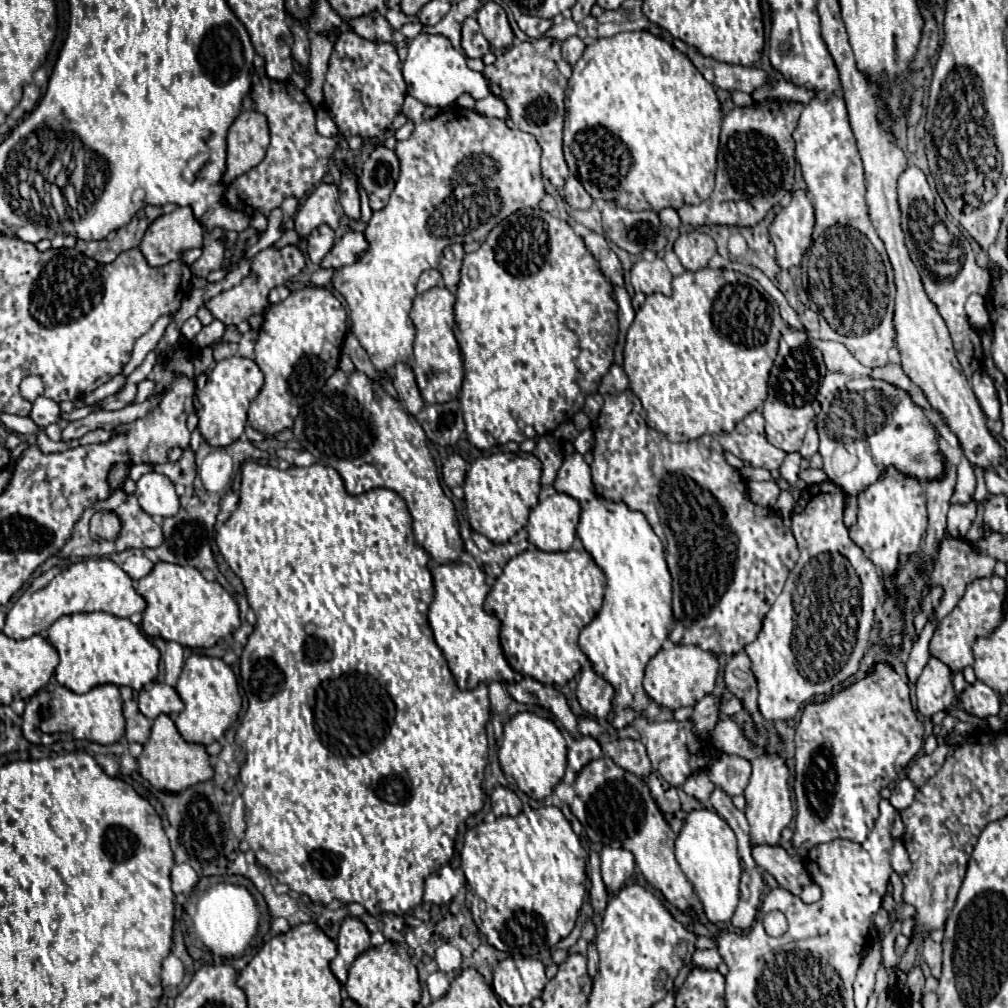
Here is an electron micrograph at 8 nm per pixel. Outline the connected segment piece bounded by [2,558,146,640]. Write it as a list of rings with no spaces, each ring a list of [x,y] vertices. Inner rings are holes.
[[[86,558],[62,570],[54,567],[34,578],[29,590],[8,610],[6,626],[2,632],[14,640],[24,640],[48,630],[64,614],[102,610],[118,618],[128,618],[134,612],[142,612],[144,608],[146,600],[134,590],[130,576],[118,564],[108,558]]]

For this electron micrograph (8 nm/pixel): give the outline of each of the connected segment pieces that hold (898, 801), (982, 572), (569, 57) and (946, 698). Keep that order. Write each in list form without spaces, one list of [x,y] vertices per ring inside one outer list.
[[[908,778],[896,782],[896,786],[892,788],[892,796],[890,796],[890,804],[896,810],[904,810],[906,806],[910,806],[910,802],[914,802],[914,792],[916,788],[912,786],[912,782]]]
[[[962,538],[944,540],[940,544],[940,554],[938,554],[938,560],[934,564],[934,572],[930,576],[930,586],[938,584],[944,588],[944,598],[942,598],[940,606],[934,610],[934,616],[938,620],[942,620],[946,614],[950,614],[950,610],[960,602],[962,594],[966,592],[966,586],[970,582],[976,582],[978,578],[992,578],[994,566],[996,566],[996,560],[990,558],[990,554],[982,554],[972,544],[968,544],[966,540],[962,540]]]
[[[572,36],[572,38],[568,38],[568,40],[562,42],[562,58],[572,66],[572,64],[576,64],[576,60],[582,56],[584,48],[586,48],[584,42],[582,42],[580,38]]]
[[[930,658],[922,676],[916,682],[916,698],[918,698],[918,712],[930,718],[936,712],[942,712],[952,700],[956,692],[952,688],[952,672],[946,664],[936,658]]]

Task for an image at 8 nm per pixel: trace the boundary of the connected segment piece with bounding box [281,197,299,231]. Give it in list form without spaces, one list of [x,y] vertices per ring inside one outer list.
[[[294,197],[286,198],[281,204],[281,209],[283,211],[283,220],[281,223],[281,230],[284,231],[284,225],[289,220],[289,217],[292,218],[295,216],[298,210],[298,200]]]

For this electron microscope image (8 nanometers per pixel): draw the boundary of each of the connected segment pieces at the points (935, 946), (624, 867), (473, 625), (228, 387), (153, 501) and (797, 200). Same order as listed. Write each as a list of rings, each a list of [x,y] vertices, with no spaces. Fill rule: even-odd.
[[[926,936],[924,944],[922,944],[922,958],[930,966],[932,976],[940,978],[940,970],[942,970],[942,946]]]
[[[604,846],[600,852],[600,860],[602,860],[602,880],[608,892],[616,894],[634,872],[634,854],[626,848]]]
[[[448,562],[434,566],[432,578],[434,600],[428,610],[428,622],[460,690],[470,690],[478,686],[478,682],[514,682],[516,672],[508,666],[500,648],[500,620],[482,610],[484,598],[490,590],[484,582],[484,570],[472,568],[470,564]]]
[[[232,356],[226,360],[220,360],[206,386],[198,392],[198,430],[204,436],[204,440],[212,448],[224,448],[238,438],[242,438],[246,422],[248,422],[248,406],[250,402],[258,396],[260,388],[264,384],[264,374],[256,366],[254,360],[242,358],[242,356]]]
[[[158,472],[144,474],[136,482],[136,500],[140,508],[150,516],[174,516],[178,514],[178,496],[174,492],[174,484]]]
[[[794,190],[788,206],[780,208],[770,224],[770,240],[776,246],[776,262],[782,270],[792,266],[800,266],[804,252],[812,244],[812,228],[814,228],[814,208],[804,190]]]

